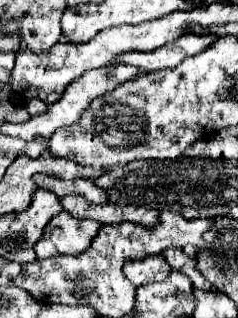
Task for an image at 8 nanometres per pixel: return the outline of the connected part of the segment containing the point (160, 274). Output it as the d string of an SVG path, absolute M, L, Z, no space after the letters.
M150 255L140 261L126 261L122 271L128 281L132 281L136 287L140 287L144 283L164 281L172 269L162 255Z

